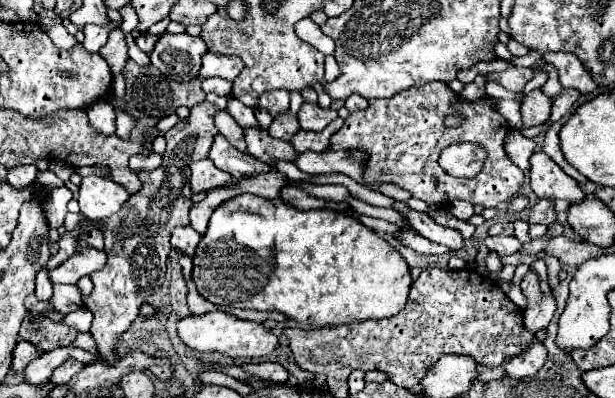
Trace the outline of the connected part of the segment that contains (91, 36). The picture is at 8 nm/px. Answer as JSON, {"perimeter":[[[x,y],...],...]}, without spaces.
{"perimeter":[[[108,21],[108,27],[100,27],[100,25],[86,25],[84,27],[84,49],[90,53],[98,53],[98,49],[106,43],[108,35],[112,29],[116,29],[118,23]]]}

